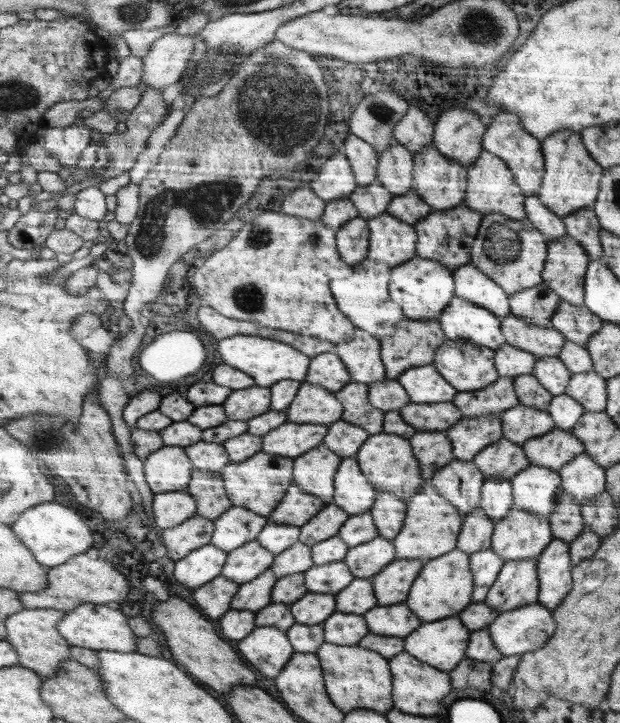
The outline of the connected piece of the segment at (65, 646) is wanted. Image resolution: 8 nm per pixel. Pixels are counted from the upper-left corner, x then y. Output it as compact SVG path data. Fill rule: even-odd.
M25 608L24 611L10 616L6 622L9 630L7 639L16 646L21 665L37 671L45 679L56 677L56 673L60 671L60 665L72 658L72 644L62 636L58 628L58 624L61 624L63 618L66 617L66 613L58 609Z

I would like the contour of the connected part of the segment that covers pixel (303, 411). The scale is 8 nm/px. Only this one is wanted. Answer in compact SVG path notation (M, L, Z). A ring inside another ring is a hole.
M302 384L286 414L288 422L332 425L344 417L344 404L324 386Z

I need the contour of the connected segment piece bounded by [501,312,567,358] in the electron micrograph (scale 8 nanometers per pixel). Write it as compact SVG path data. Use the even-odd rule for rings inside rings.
M508 314L501 320L501 332L505 342L537 358L554 358L561 354L567 338L551 326L534 326L522 318Z

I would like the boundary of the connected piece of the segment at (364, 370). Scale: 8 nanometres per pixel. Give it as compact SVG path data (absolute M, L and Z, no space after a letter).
M356 328L356 334L348 341L333 346L333 351L350 372L351 382L382 382L388 377L381 357L381 341L372 334Z

